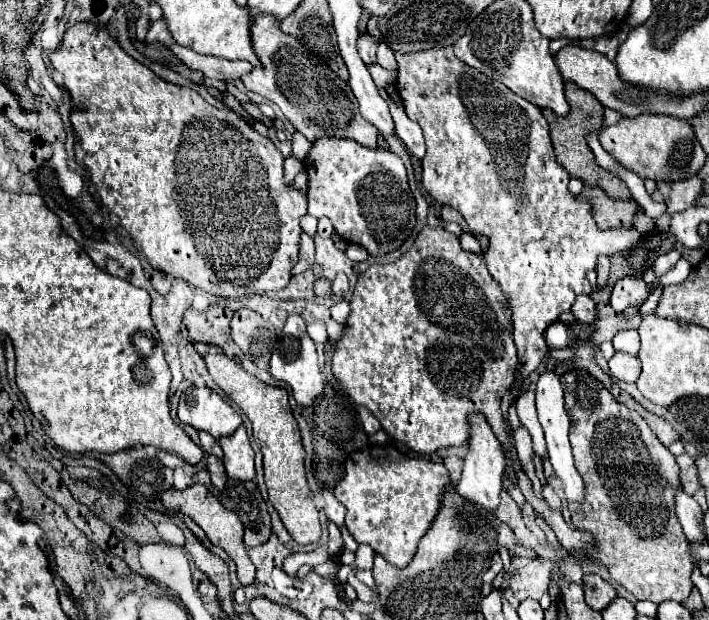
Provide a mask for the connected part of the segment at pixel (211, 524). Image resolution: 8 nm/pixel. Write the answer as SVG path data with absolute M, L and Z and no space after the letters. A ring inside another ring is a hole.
M195 483L195 485L187 487L187 489L183 489L183 491L169 489L169 491L165 491L161 495L161 503L167 509L171 509L171 511L175 509L175 511L191 517L205 531L205 535L209 537L209 541L213 545L221 547L235 561L235 565L237 565L237 577L239 577L239 581L241 581L243 587L253 583L253 579L255 579L255 565L247 557L247 549L245 549L245 543L243 543L243 523L241 523L241 519L233 511L225 509L221 505L221 501L217 497L213 497L203 483Z

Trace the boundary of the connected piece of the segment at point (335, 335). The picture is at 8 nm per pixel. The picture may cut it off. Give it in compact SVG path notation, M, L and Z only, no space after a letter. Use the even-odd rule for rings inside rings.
M327 319L325 327L327 327L329 341L331 341L331 343L337 343L337 341L339 341L339 337L341 337L341 333L343 333L343 325L341 325L341 323L337 323L337 321L333 321L333 319Z

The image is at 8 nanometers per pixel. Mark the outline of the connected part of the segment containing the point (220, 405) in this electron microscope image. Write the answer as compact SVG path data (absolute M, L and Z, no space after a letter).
M195 385L181 393L177 417L181 423L191 425L197 431L205 431L215 439L233 435L241 425L241 417L225 399L221 399L209 387Z

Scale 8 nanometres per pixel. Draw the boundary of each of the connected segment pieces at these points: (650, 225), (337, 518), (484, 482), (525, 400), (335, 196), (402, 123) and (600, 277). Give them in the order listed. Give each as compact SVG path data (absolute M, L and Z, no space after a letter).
M639 209L639 211L635 213L635 217L633 217L633 227L635 227L641 235L651 235L651 233L655 233L655 221L653 221L651 217L647 217L647 215L643 213L643 209Z
M325 489L325 491L323 491L323 499L325 499L325 507L323 507L323 511L325 511L327 519L329 519L331 523L335 523L337 527L343 527L345 507L335 499L335 495L333 495L331 489Z
M471 415L469 419L471 425L471 439L469 439L469 453L465 457L465 465L463 465L463 473L461 479L455 485L457 495L461 495L463 499L467 499L473 505L483 507L485 511L495 511L499 505L499 493L501 493L501 473L505 471L505 457L503 451L491 431L491 427L487 425L487 421L481 415Z
M527 391L517 399L517 415L521 419L521 425L529 429L531 437L533 437L533 449L537 455L547 457L547 447L545 447L545 437L543 437L543 429L541 423L537 419L537 409L535 409L535 393Z
M321 137L309 149L307 157L303 159L303 167L309 175L309 215L317 219L329 217L337 235L345 241L357 243L375 257L381 257L401 247L403 241L411 235L415 227L415 199L407 185L406 167L395 153L385 149L367 149L353 139Z
M391 101L391 107L389 107L391 115L393 115L393 121L395 121L395 131L397 135L401 137L401 141L407 145L407 149L417 157L417 159L423 159L425 155L425 141L423 141L423 133L421 133L421 127L413 121L409 121L409 117L405 115L405 111L401 107L395 107L395 103Z
M599 257L597 259L597 287L603 287L609 277L609 257Z

